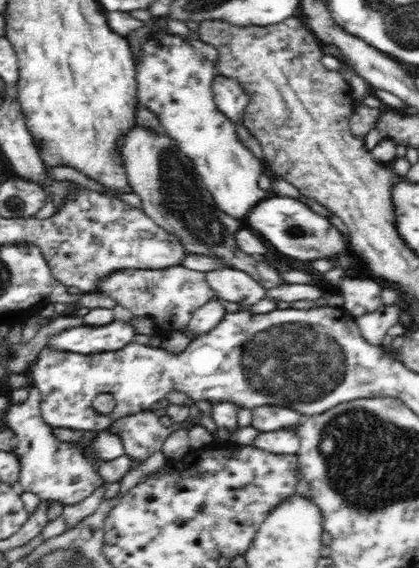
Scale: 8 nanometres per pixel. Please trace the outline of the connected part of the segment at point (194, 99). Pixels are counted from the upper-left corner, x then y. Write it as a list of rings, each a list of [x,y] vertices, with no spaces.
[[[155,30],[154,35],[150,36],[143,45],[142,57],[138,66],[137,61],[134,60],[135,69],[137,69],[135,78],[138,102],[157,114],[161,126],[167,135],[175,140],[173,143],[179,146],[179,151],[183,152],[185,156],[189,156],[186,160],[193,162],[193,167],[203,178],[206,189],[213,194],[217,208],[221,208],[231,218],[247,218],[247,214],[258,201],[267,199],[269,194],[273,196],[274,193],[271,190],[261,189],[257,184],[259,176],[263,172],[261,162],[239,142],[237,132],[235,132],[237,126],[227,116],[223,116],[215,104],[212,84],[215,78],[213,74],[215,74],[216,63],[205,59],[195,49],[189,42],[185,42],[173,33]]]

